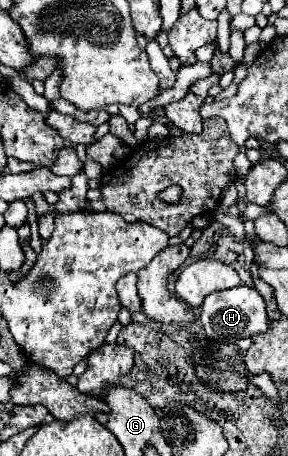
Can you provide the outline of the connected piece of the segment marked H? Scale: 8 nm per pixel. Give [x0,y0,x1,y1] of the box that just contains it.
[201,286,269,342]

